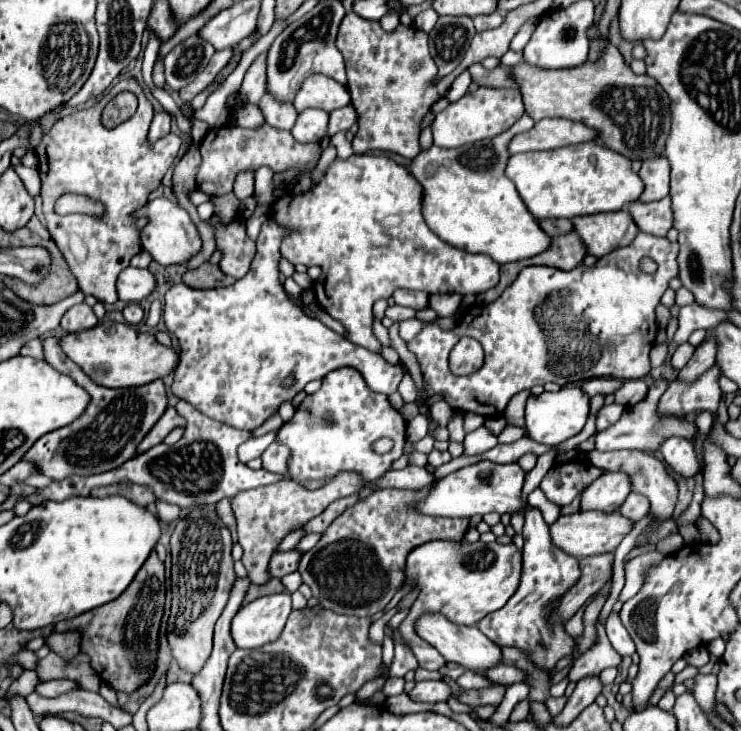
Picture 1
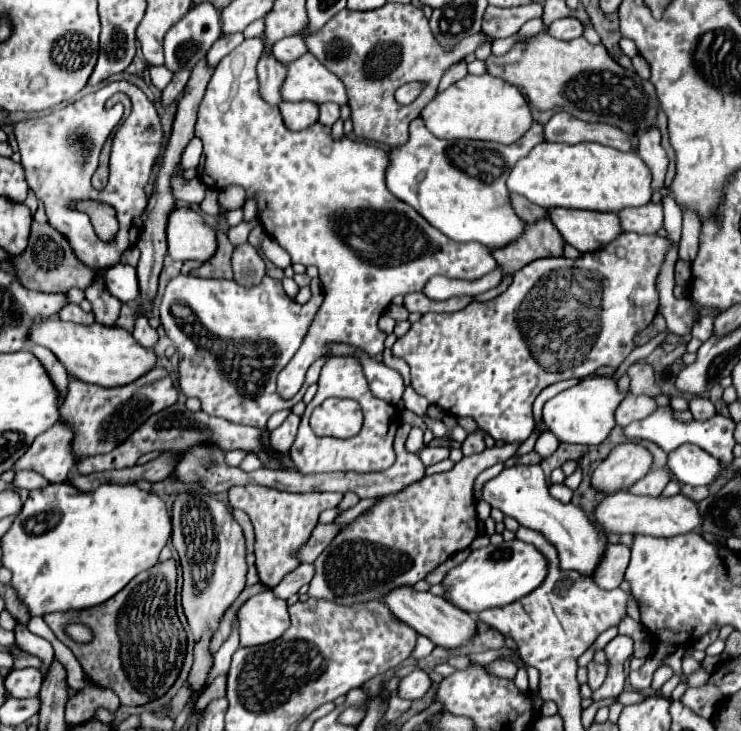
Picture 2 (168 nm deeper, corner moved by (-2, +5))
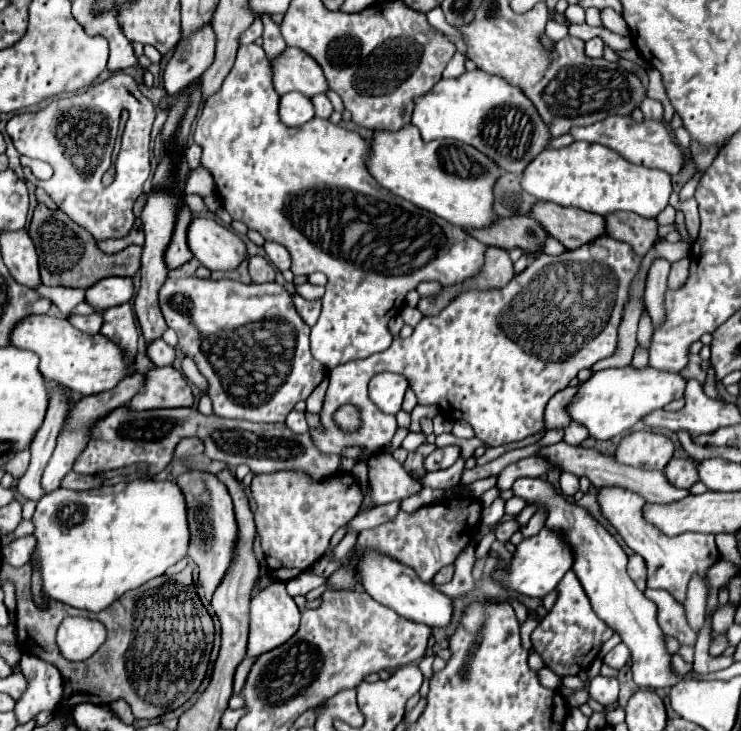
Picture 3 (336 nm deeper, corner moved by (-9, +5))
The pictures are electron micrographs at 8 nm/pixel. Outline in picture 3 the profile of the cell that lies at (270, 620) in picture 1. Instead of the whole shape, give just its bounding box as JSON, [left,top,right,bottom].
[248,582,300,658]

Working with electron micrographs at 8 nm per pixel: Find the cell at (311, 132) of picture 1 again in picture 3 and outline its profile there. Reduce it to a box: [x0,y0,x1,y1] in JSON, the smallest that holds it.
[278,92,314,128]

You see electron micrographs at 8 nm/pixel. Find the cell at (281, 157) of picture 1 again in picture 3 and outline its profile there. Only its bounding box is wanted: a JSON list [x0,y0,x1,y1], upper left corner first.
[192,44,486,370]

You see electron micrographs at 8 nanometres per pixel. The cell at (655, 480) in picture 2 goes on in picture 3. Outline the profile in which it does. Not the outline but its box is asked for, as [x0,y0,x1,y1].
[664,458,700,488]

